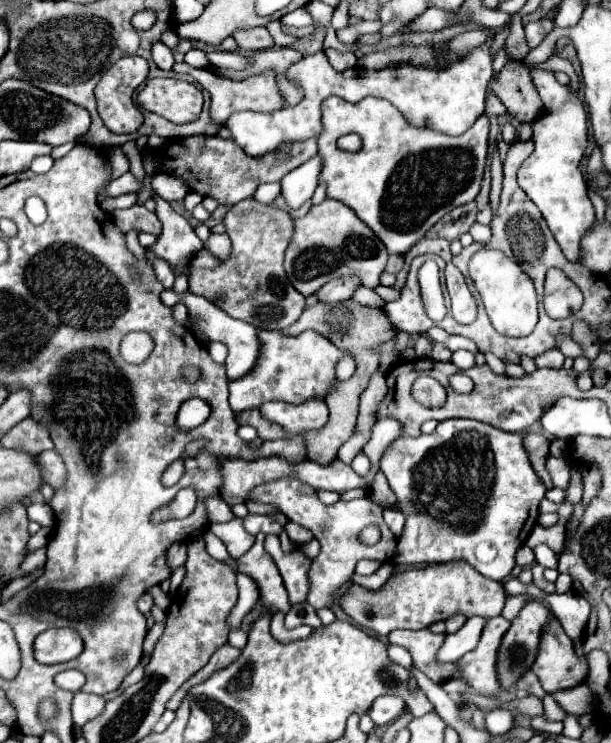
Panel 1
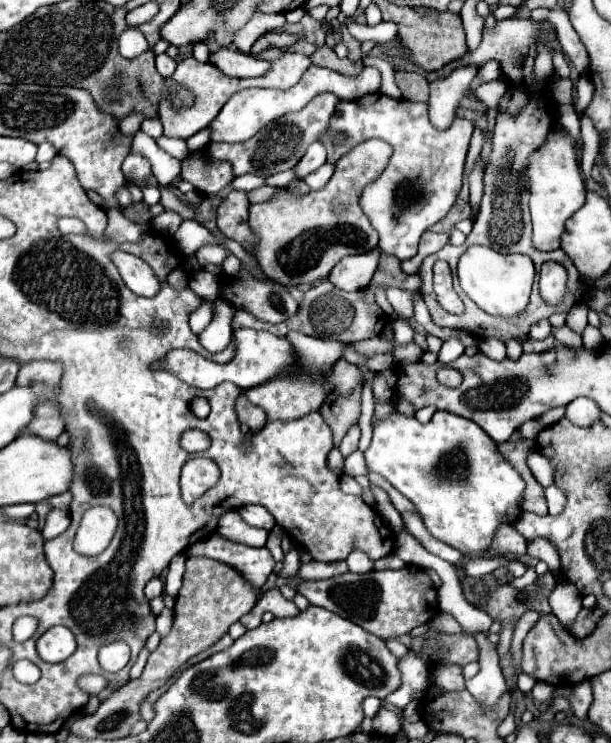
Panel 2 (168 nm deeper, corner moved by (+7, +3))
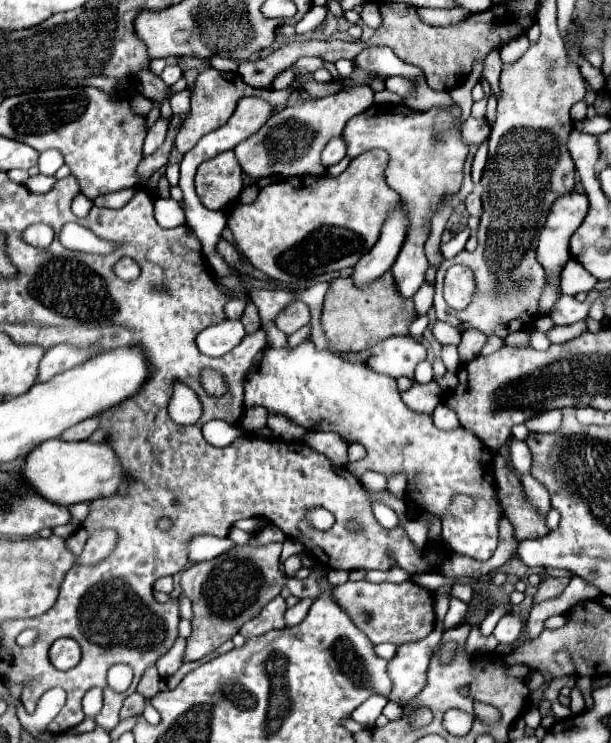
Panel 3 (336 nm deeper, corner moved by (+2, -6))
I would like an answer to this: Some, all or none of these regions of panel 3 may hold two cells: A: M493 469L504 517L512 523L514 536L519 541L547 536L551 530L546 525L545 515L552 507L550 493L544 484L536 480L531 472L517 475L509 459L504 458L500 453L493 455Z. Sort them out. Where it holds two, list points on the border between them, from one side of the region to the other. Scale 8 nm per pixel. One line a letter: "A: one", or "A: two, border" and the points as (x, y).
A: two, border (519, 475), (518, 478), (522, 484), (523, 492), (544, 515)

